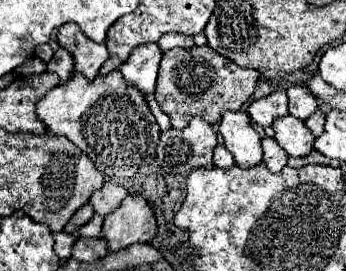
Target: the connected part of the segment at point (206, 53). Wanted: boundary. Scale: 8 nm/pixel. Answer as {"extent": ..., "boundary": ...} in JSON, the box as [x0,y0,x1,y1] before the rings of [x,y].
{"extent":[155,45,259,129],"boundary":[[[209,45],[191,49],[169,49],[163,53],[159,65],[159,77],[155,87],[155,99],[161,109],[171,117],[175,129],[183,129],[193,115],[203,117],[209,123],[217,123],[223,111],[237,111],[255,91],[259,73],[255,69],[243,69],[233,61],[217,55]]]}

